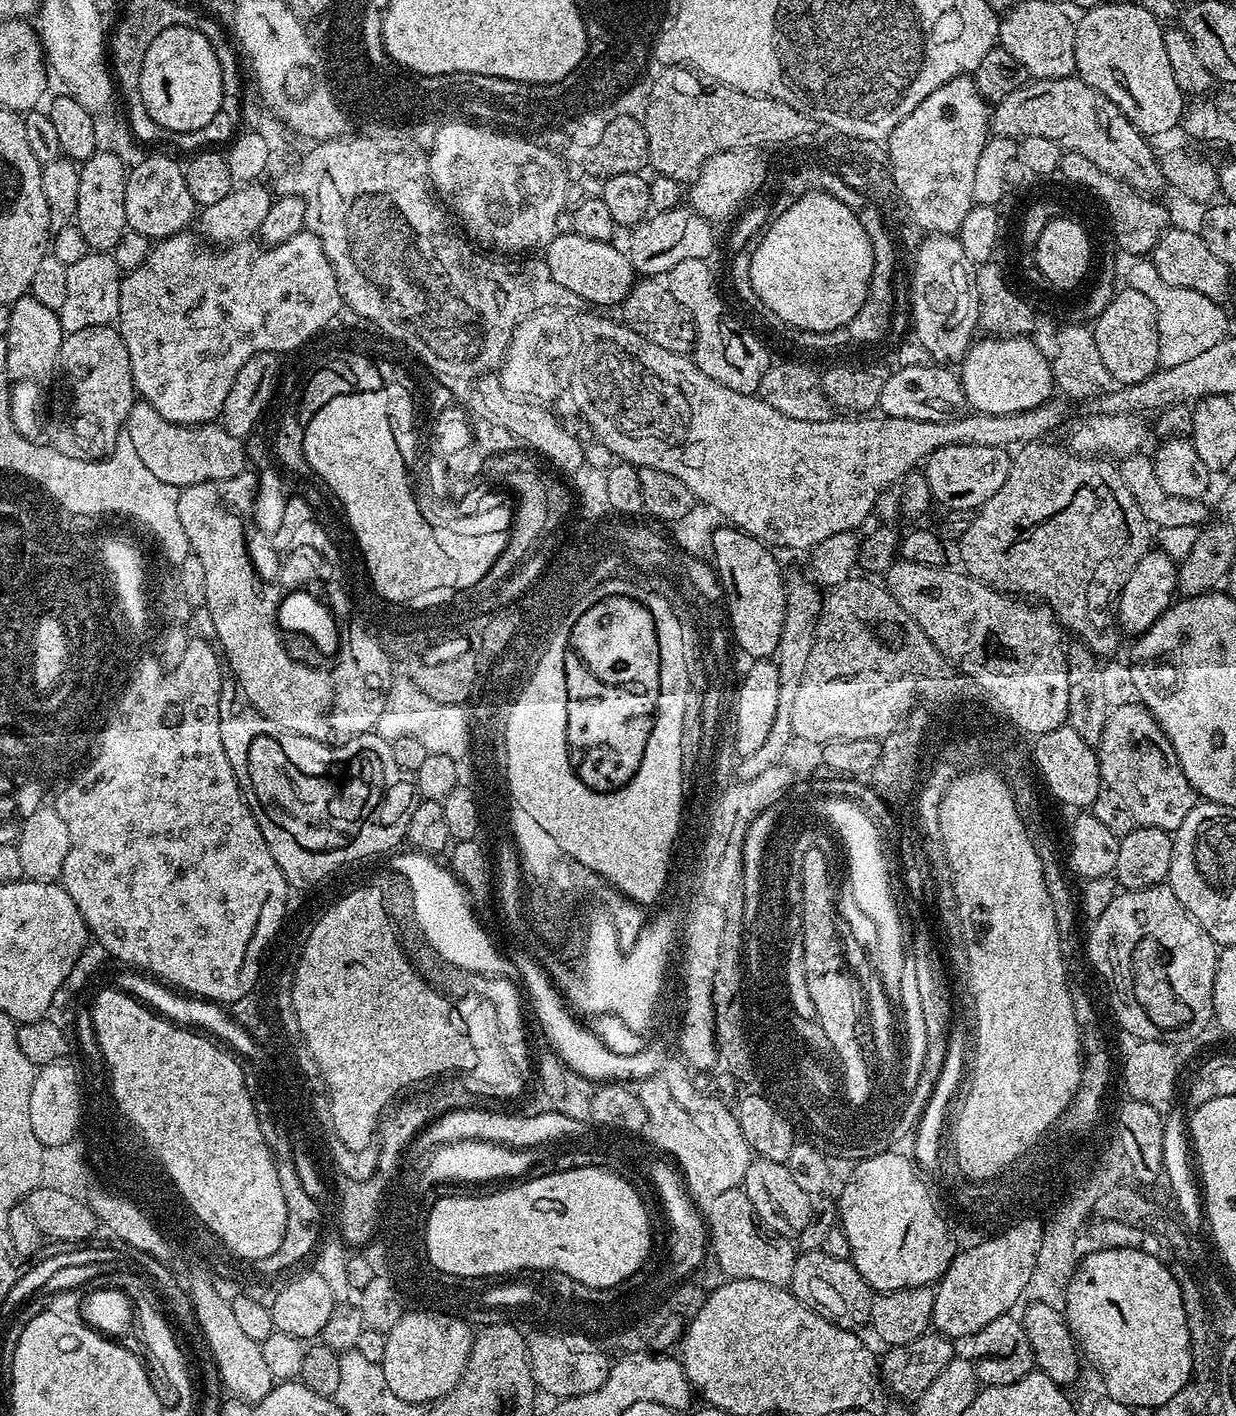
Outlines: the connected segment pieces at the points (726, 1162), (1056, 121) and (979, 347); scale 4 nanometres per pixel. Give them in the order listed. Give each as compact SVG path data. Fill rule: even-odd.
M672 1060L672 1068L662 1074L653 1074L651 1078L639 1081L638 1095L647 1112L648 1136L653 1147L658 1146L670 1157L681 1170L689 1193L700 1200L709 1200L722 1194L725 1190L739 1187L749 1168L752 1151L738 1126L733 1109L718 1098L706 1094L698 1094L698 1090L690 1078L689 1069L678 1060Z
M1075 75L1064 76L1061 80L1038 80L1033 79L1026 82L1018 90L1006 94L1006 98L995 101L990 112L990 128L997 136L1023 138L1033 136L1034 138L1050 138L1064 152L1077 152L1082 158L1090 158L1098 170L1110 174L1116 180L1127 184L1129 188L1141 194L1160 194L1156 192L1165 191L1166 185L1164 175L1160 169L1157 153L1152 153L1152 148L1146 137L1137 130L1129 120L1094 86L1087 84L1085 80Z
M1027 335L982 339L973 343L958 364L969 409L986 414L1018 414L1053 399L1052 371L1035 339Z

